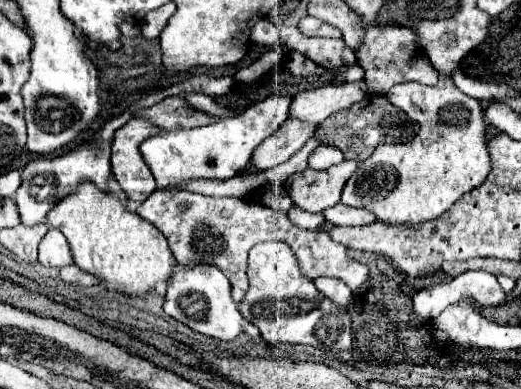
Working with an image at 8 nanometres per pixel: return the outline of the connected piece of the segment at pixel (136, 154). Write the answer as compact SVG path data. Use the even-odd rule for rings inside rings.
M134 117L122 129L116 131L116 137L114 137L114 143L112 143L112 173L118 179L122 191L128 195L128 199L138 201L138 203L146 201L148 195L152 195L156 191L156 181L154 181L148 165L144 163L144 157L140 153L140 143L154 137L158 131L162 131L162 129L154 123L150 123L148 119Z

